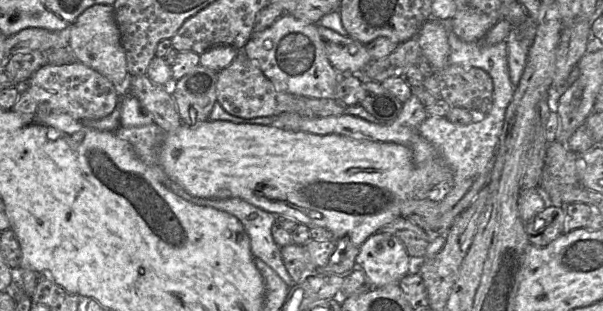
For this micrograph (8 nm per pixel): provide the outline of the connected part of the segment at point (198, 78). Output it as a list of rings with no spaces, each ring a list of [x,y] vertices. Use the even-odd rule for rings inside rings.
[[[198,65],[169,87],[182,124],[192,127],[209,119],[217,102],[218,72]]]

